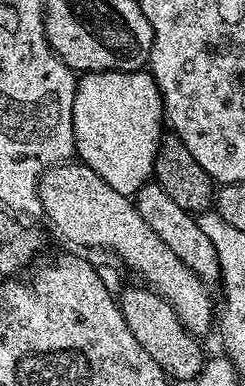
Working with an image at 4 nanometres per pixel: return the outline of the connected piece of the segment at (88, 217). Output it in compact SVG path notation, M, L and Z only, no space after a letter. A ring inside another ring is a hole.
M61 163L48 169L40 177L40 208L43 216L48 216L48 221L65 237L68 241L73 241L76 245L85 245L88 249L109 249L112 253L117 253L126 264L132 269L137 269L145 277L147 284L155 289L161 297L166 298L174 307L174 311L180 316L180 322L194 335L201 335L208 328L214 325L214 315L212 319L212 297L208 294L209 286L200 277L196 276L154 231L142 215L138 215L133 198L127 193L114 191L106 179L102 179L90 167L83 163Z

